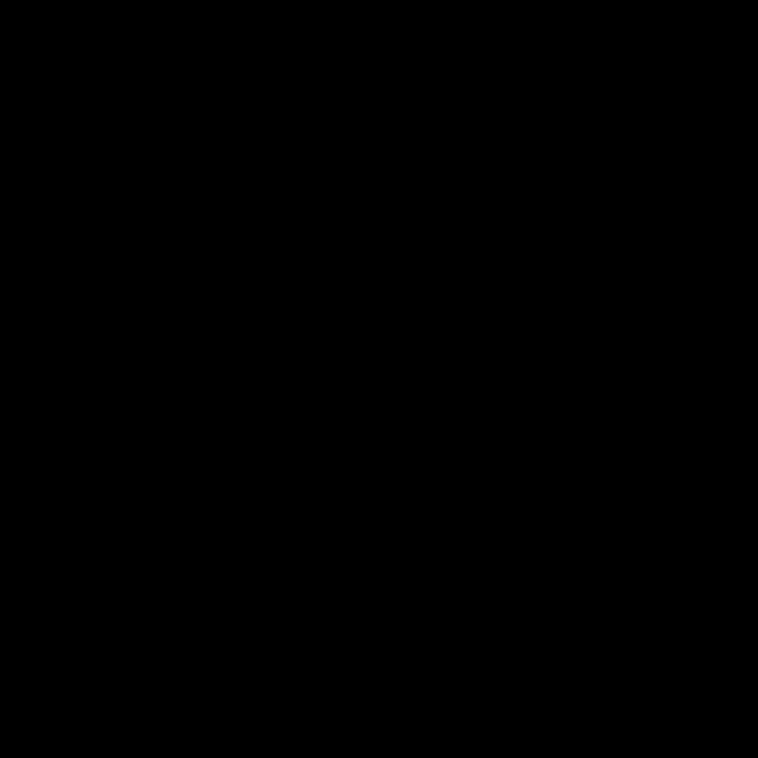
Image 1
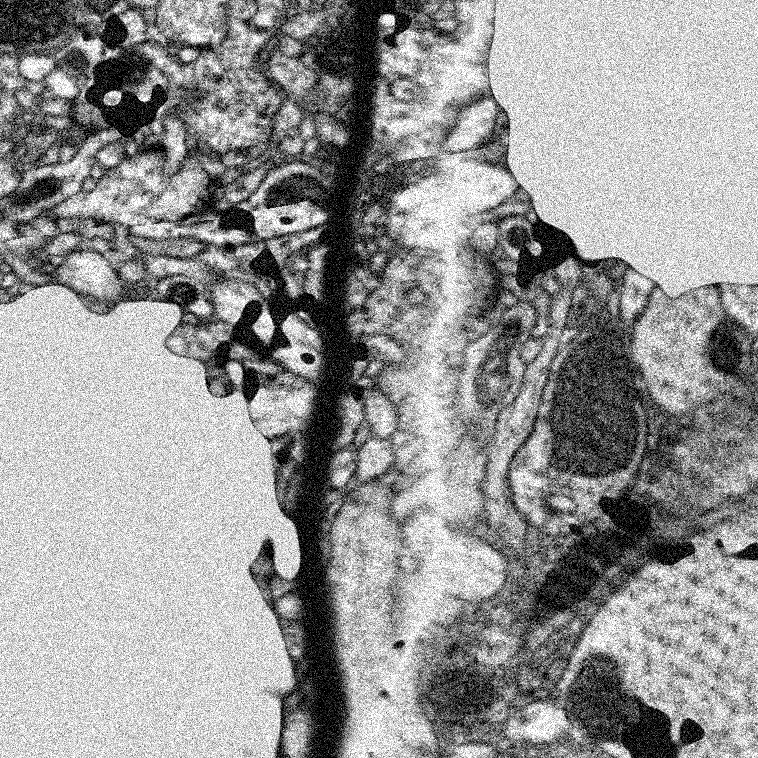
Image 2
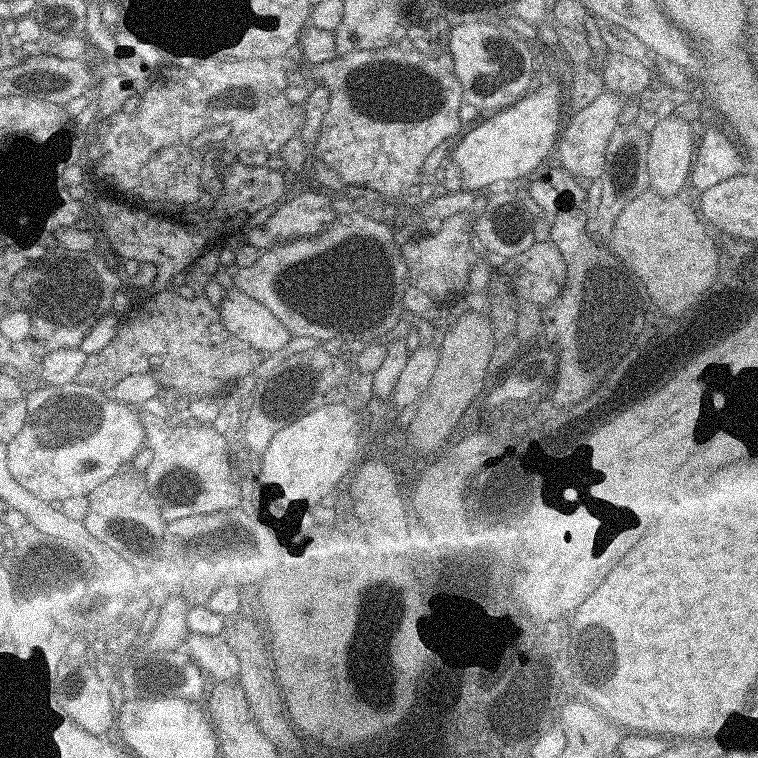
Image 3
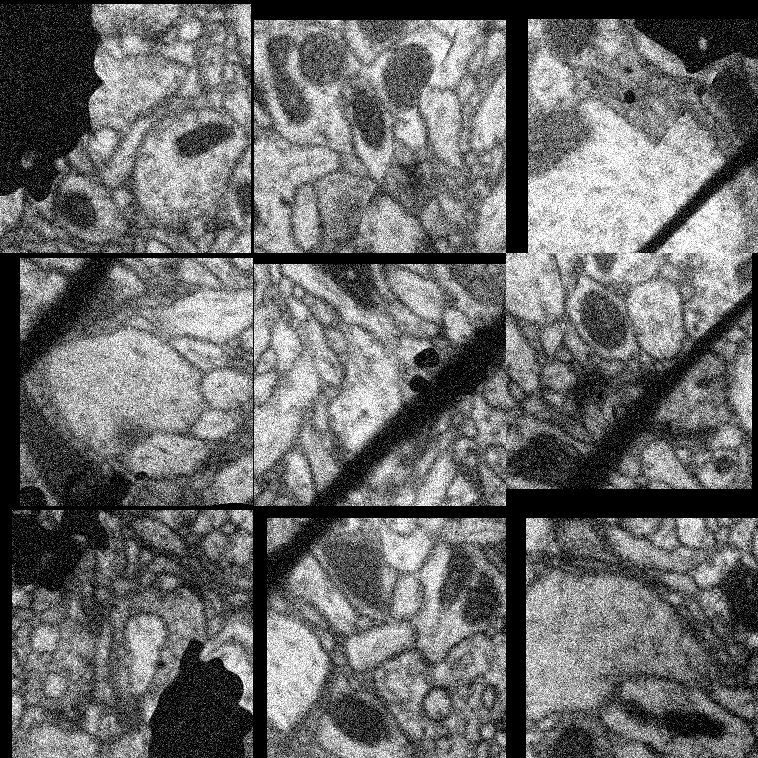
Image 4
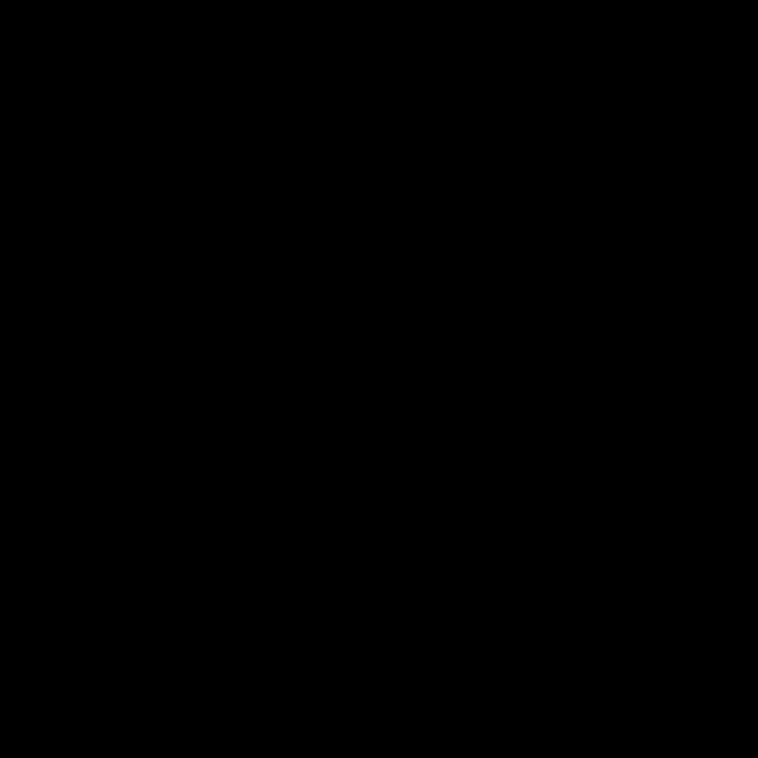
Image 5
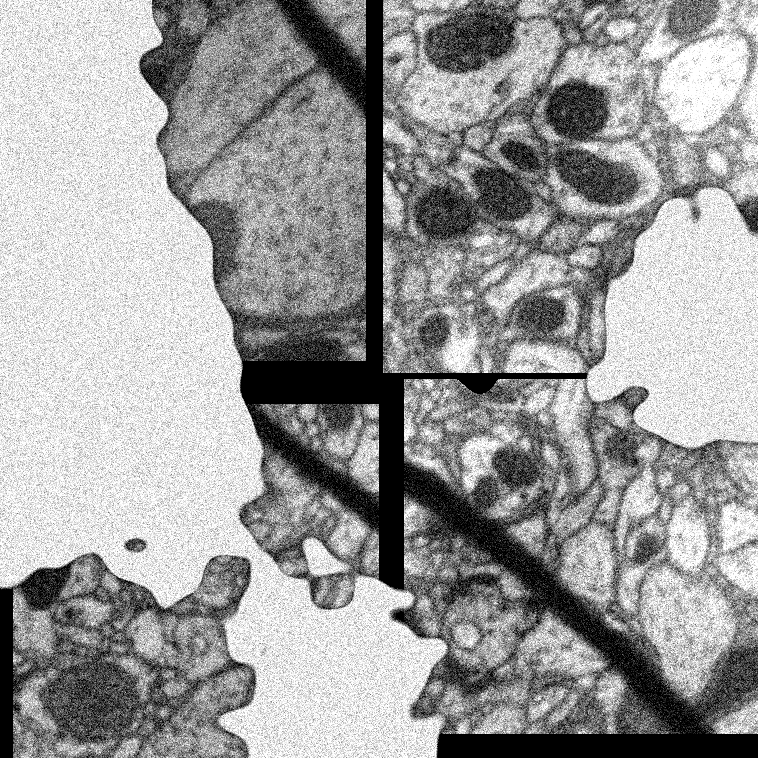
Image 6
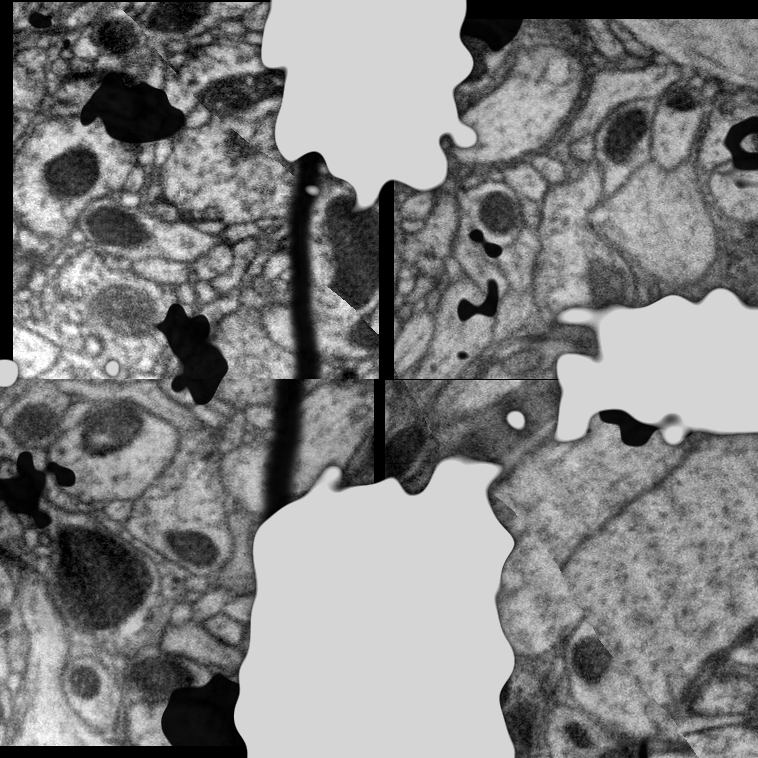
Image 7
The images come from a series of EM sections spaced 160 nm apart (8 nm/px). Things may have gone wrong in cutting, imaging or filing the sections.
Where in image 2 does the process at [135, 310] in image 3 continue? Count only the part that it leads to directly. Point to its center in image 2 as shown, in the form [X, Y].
[178, 347]

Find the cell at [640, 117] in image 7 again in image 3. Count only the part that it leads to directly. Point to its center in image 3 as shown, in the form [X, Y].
[626, 175]

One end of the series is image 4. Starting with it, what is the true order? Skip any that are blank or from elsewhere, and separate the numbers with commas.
4, 2, 6, 3, 7

